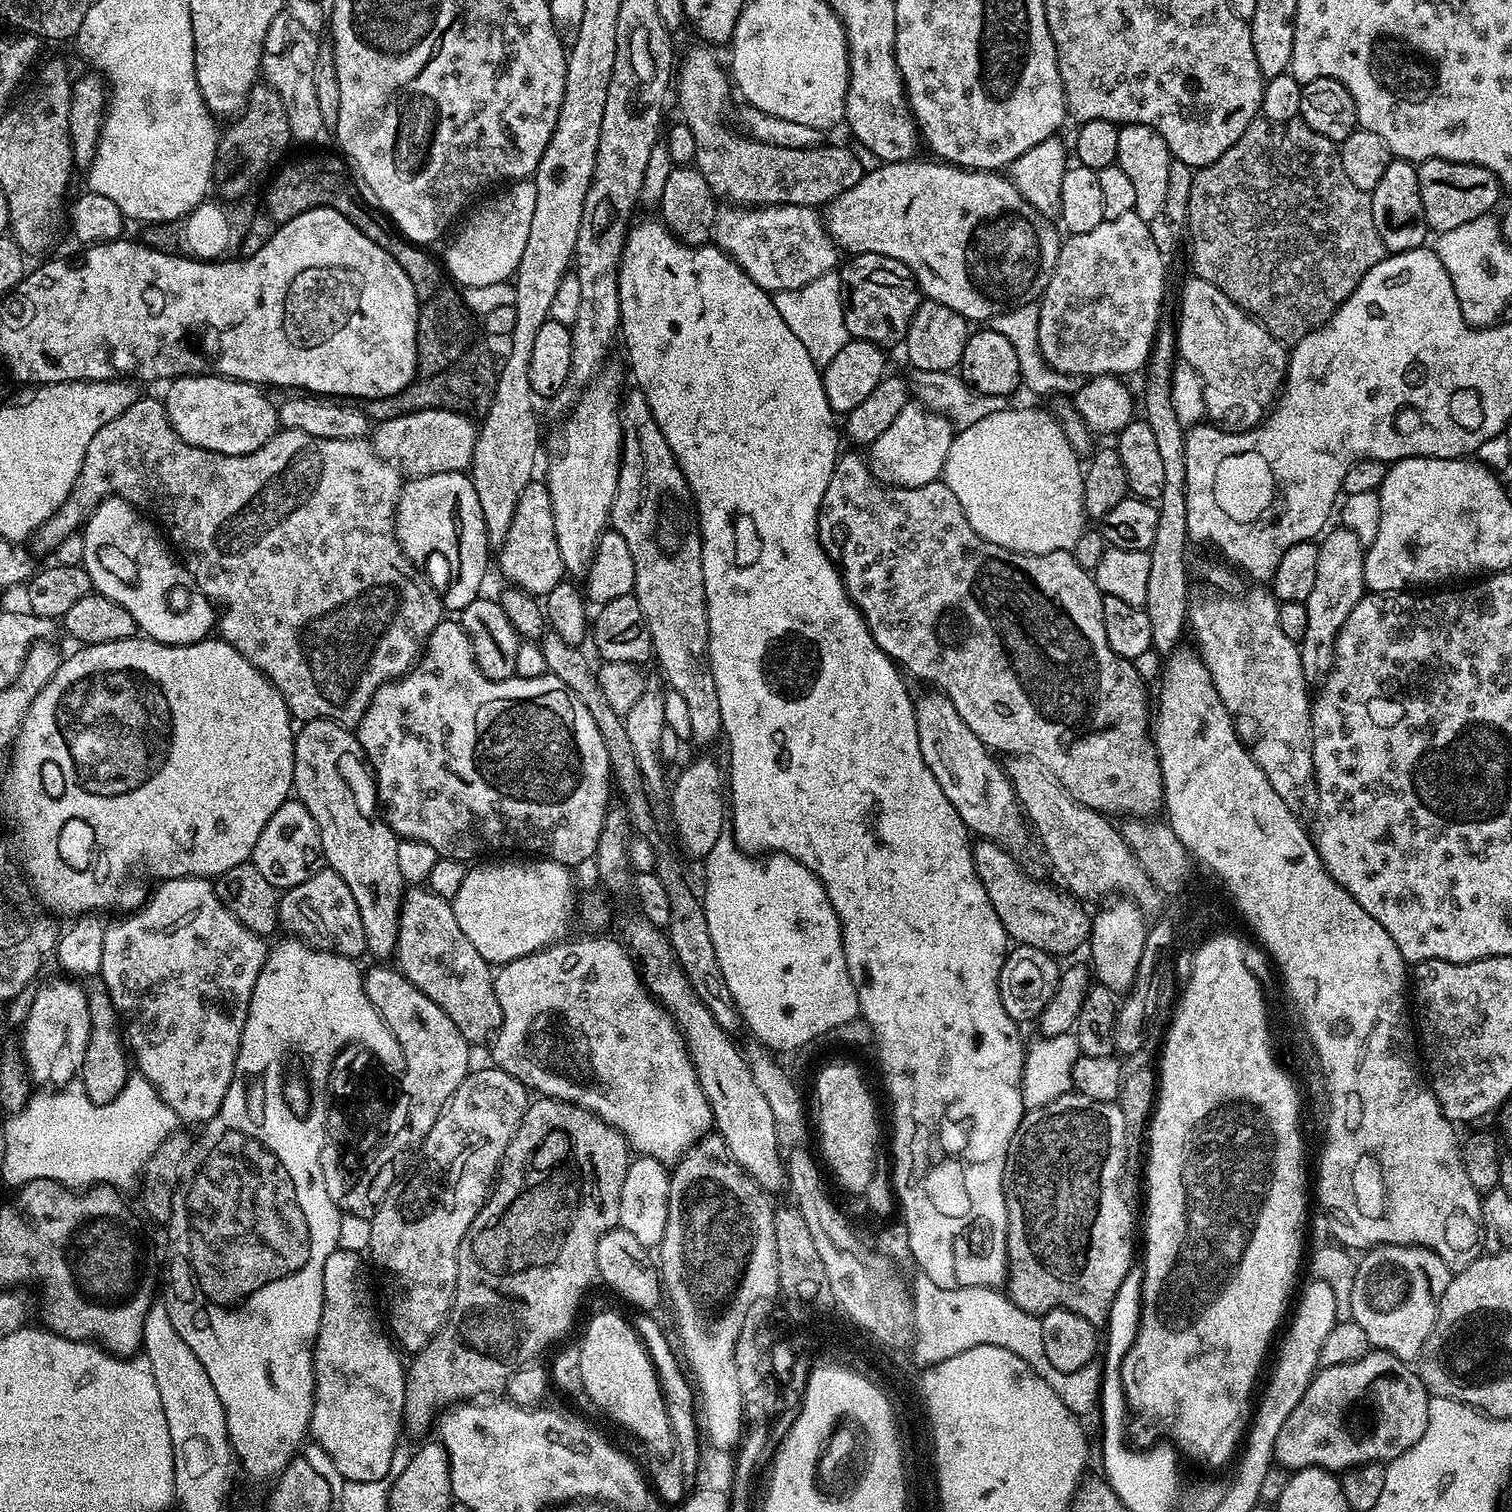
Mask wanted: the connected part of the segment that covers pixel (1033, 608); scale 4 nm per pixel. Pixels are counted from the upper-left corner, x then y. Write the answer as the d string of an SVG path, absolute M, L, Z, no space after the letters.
M841 455L837 459L818 513L818 535L825 554L842 573L848 597L864 615L876 645L891 658L893 664L902 666L905 673L912 672L916 680L929 680L935 691L948 696L954 710L960 712L962 722L966 722L966 726L970 726L970 730L974 730L974 734L978 734L978 738L989 745L993 753L1030 754L1032 759L1047 768L1049 776L1064 785L1065 792L1088 808L1108 814L1121 812L1124 818L1148 818L1153 815L1152 808L1161 807L1160 757L1154 751L1153 737L1144 736L1146 680L1136 672L1132 662L1110 650L1110 642L1106 642L1104 633L1104 596L1098 591L1090 572L1075 565L1071 551L1032 556L1028 552L1008 552L997 544L985 544L984 539L969 528L966 514L960 511L958 498L954 498L943 483L930 484L926 488L881 486L874 479L865 457L863 460L860 456Z

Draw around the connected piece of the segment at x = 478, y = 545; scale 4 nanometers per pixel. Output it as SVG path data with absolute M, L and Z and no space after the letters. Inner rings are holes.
M447 472L409 479L400 489L400 501L396 507L396 537L409 560L421 562L420 560L437 552L452 567L452 581L449 582L448 589L443 589L442 592L442 603L449 613L463 612L466 606L470 606L470 602L481 595L480 587L483 586L484 575L488 572L490 549L486 522L482 518L482 506L478 506L478 494L474 494L471 475Z

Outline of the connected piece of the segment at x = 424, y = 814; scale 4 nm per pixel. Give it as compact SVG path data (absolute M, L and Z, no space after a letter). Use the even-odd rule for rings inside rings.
M444 618L444 619L441 619L441 621L440 621L440 624L439 624L439 625L438 625L438 626L434 626L434 630L433 630L433 631L432 631L432 633L430 633L430 635L429 635L429 636L428 636L428 642L427 642L427 644L425 644L425 646L424 646L424 650L423 650L423 653L422 653L422 655L421 655L421 656L420 656L420 657L419 657L419 659L417 659L417 661L416 661L416 663L415 663L415 665L414 665L414 667L413 667L413 668L412 668L412 669L411 669L411 670L409 670L409 671L407 671L407 672L405 672L405 673L404 673L404 675L403 675L403 677L402 677L402 678L401 678L401 679L398 679L398 680L389 680L389 681L387 681L387 682L385 682L385 683L384 683L384 685L382 685L382 687L381 687L381 688L380 688L380 689L379 689L379 690L378 690L378 691L377 691L377 692L376 692L376 693L375 693L375 694L374 694L374 698L373 698L373 699L372 699L372 701L371 701L371 702L370 702L370 706L369 706L369 707L368 707L368 709L367 709L367 710L366 710L366 714L365 714L365 715L364 715L364 717L362 717L362 718L361 718L361 720L360 720L360 723L359 723L359 724L357 724L357 725L356 725L356 727L355 727L355 729L354 729L354 735L355 735L355 738L356 738L356 741L358 741L358 743L359 743L359 744L360 744L360 748L361 748L361 749L362 749L362 750L363 750L363 752L364 752L364 758L365 758L365 760L367 760L367 762L368 762L368 766L369 766L369 768L371 768L371 770L372 770L372 774L373 774L373 777L374 777L374 779L375 779L375 782L376 782L376 799L377 799L377 801L378 801L378 804L379 804L379 807L380 807L380 808L381 808L381 809L382 809L382 815L383 815L383 817L384 817L384 820L385 820L385 821L386 821L386 822L387 822L387 823L388 823L388 825L389 825L389 826L391 826L391 828L392 828L392 830L393 830L393 832L395 832L395 833L396 833L396 835L397 835L397 837L400 837L400 838L403 838L403 839L406 839L406 840L417 840L417 841L418 841L418 842L426 842L426 843L427 843L427 844L429 844L429 845L430 845L430 846L434 846L434 850L435 850L435 851L436 851L436 855L437 855L437 857L442 857L442 856L445 856L445 857L446 857L446 858L454 858L454 859L455 859L455 860L463 860L463 861L465 861L465 862L472 862L472 861L475 861L475 860L476 860L476 859L477 859L477 858L480 858L480 857L476 857L476 858L475 858L475 856L480 856L480 855L482 855L482 854L483 854L483 852L496 852L496 851L498 851L498 850L499 850L499 848L521 848L521 850L522 850L522 851L524 851L524 852L521 852L521 853L524 853L524 854L539 854L539 855L540 855L540 856L541 856L541 857L544 857L544 858L547 858L547 859L550 859L550 860L553 860L553 861L554 861L554 862L558 862L558 863L559 863L559 864L563 864L563 865L565 865L565 866L573 866L573 865L572 865L572 864L584 864L584 863L586 863L586 862L587 862L587 860L588 860L588 863L589 863L589 861L591 861L591 860L592 860L592 859L593 859L593 857L595 857L595 854L596 854L596 847L597 847L597 846L598 846L598 838L599 838L599 837L600 837L600 835L601 835L601 834L602 834L602 830L603 830L603 829L604 829L604 815L605 815L605 813L607 813L607 812L608 812L608 810L609 810L609 807L610 807L610 801L608 801L608 786L609 786L609 790L610 790L610 769L609 769L609 762L608 762L608 756L607 756L607 752L606 752L606 746L605 746L605 745L604 745L604 744L603 744L603 740L602 740L602 735L600 735L600 733L599 733L599 730L598 730L598 728L597 728L597 726L595 726L595 722L594 722L594 718L592 718L592 717L591 717L591 716L590 716L590 711L589 711L589 710L587 710L587 708L586 708L586 706L585 706L585 705L584 705L584 704L583 704L583 702L582 702L582 701L580 701L580 700L579 700L579 699L578 699L578 698L577 698L577 697L576 697L576 696L574 696L574 695L573 695L573 693L572 693L572 691L571 691L571 689L569 689L569 688L568 688L568 687L567 687L567 686L566 686L566 685L564 685L564 684L563 684L563 682L562 682L562 681L560 681L560 680L559 680L559 679L558 679L558 678L557 678L557 677L556 677L556 676L553 676L553 675L551 675L551 674L545 674L545 675L542 675L542 676L539 676L539 677L538 677L538 678L522 678L522 677L521 677L521 676L518 676L518 675L515 675L515 676L513 676L513 677L512 677L512 679L511 679L511 680L488 680L488 679L487 679L487 678L486 678L486 674L482 674L482 670L481 670L481 669L480 669L480 668L479 668L479 666L478 666L478 665L476 665L476 660L475 660L475 659L474 659L474 657L472 657L472 647L471 647L471 646L470 646L470 638L469 638L469 637L468 637L468 635L466 635L466 634L465 634L465 633L464 633L464 626L463 626L463 624L461 624L461 623L459 623L459 622L457 622L457 621L456 621L456 620L455 620L455 619L452 619L452 620L453 620L453 621L452 621L452 620L448 620L448 619L452 619L452 618Z

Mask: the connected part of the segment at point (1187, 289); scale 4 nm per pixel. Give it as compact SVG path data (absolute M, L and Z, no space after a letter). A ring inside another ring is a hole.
M1195 274L1189 275L1189 280L1180 288L1180 317L1174 320L1174 329L1179 359L1199 374L1204 385L1207 419L1225 430L1247 430L1261 423L1286 379L1289 349L1281 341L1275 340L1233 300L1226 298L1218 286Z

